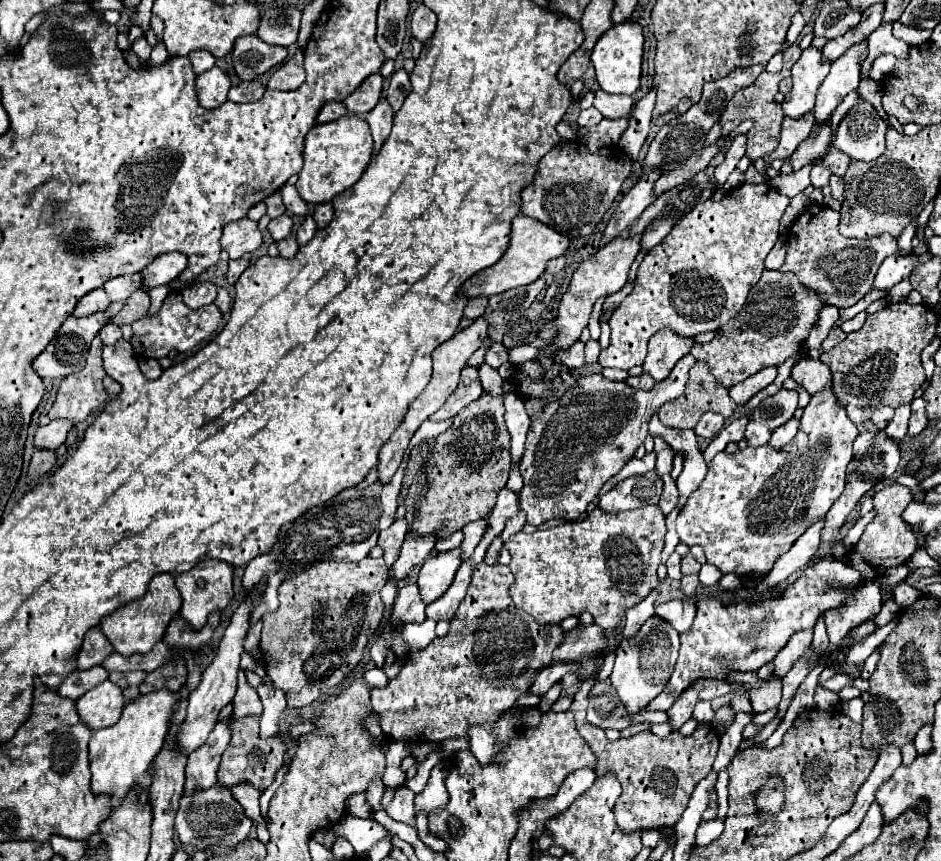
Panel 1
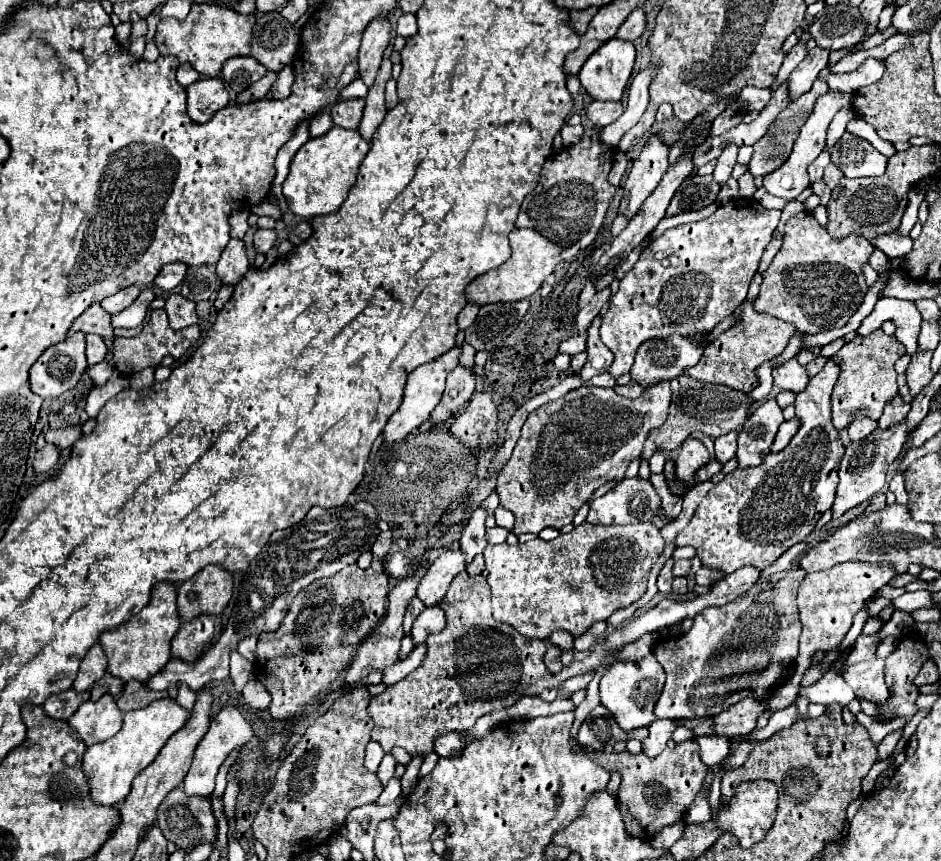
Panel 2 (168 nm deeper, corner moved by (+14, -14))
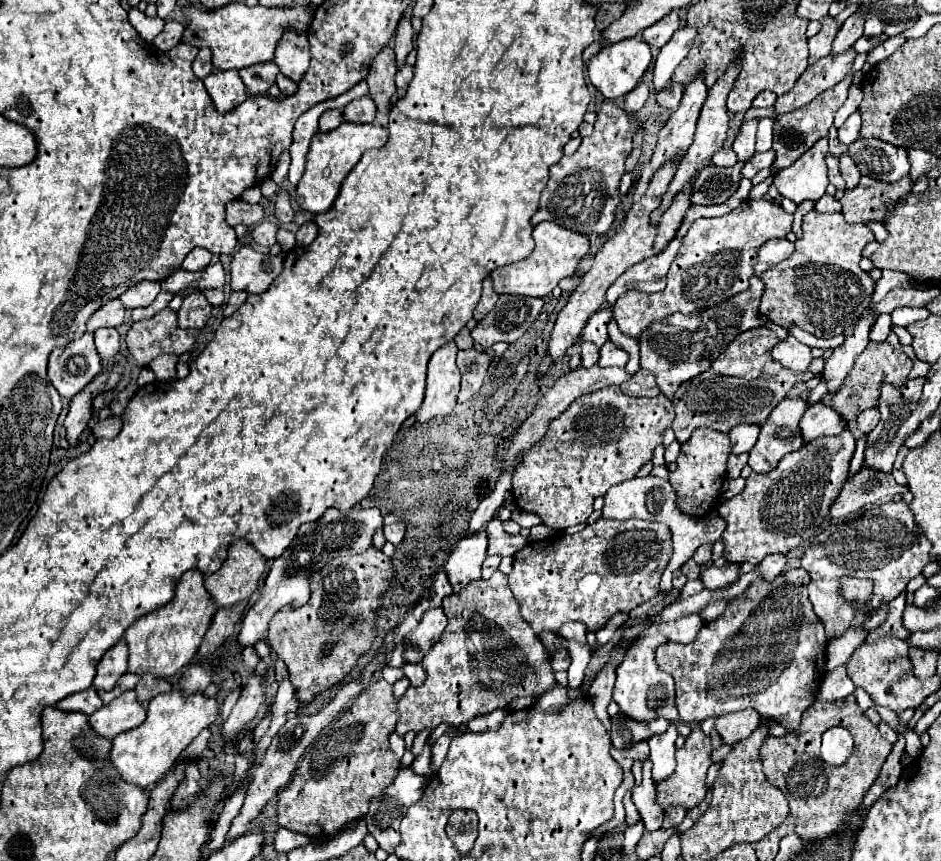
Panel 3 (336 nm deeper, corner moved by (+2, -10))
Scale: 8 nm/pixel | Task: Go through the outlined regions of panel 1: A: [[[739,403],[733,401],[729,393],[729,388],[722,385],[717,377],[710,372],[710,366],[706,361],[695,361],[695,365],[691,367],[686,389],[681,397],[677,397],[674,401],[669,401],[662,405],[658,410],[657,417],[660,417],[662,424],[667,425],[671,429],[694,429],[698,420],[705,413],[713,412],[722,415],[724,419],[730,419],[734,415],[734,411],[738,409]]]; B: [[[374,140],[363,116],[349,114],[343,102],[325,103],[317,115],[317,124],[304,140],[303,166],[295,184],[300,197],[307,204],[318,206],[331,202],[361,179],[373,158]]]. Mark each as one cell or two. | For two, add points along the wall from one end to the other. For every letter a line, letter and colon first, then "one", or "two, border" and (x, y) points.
A: one
B: two, border (348, 114), (329, 122), (317, 123)

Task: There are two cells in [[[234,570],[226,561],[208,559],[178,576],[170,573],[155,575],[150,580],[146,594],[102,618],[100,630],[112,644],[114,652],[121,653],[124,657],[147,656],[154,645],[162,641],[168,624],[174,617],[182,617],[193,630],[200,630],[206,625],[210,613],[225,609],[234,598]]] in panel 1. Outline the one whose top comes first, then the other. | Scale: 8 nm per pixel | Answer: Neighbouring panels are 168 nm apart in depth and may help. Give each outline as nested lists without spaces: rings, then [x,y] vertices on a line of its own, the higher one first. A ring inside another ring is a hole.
[[[208,559],[199,562],[190,571],[175,576],[175,583],[182,596],[182,607],[180,608],[179,617],[185,620],[193,630],[200,630],[206,625],[208,615],[214,611],[223,610],[228,603],[234,598],[232,589],[232,575],[234,567],[226,561],[219,559]]]
[[[160,573],[150,580],[148,590],[142,598],[132,601],[113,614],[102,618],[99,623],[100,630],[110,641],[114,652],[121,653],[124,657],[147,656],[154,645],[162,641],[168,624],[179,616],[182,607],[182,596],[176,586],[175,576],[170,573]]]

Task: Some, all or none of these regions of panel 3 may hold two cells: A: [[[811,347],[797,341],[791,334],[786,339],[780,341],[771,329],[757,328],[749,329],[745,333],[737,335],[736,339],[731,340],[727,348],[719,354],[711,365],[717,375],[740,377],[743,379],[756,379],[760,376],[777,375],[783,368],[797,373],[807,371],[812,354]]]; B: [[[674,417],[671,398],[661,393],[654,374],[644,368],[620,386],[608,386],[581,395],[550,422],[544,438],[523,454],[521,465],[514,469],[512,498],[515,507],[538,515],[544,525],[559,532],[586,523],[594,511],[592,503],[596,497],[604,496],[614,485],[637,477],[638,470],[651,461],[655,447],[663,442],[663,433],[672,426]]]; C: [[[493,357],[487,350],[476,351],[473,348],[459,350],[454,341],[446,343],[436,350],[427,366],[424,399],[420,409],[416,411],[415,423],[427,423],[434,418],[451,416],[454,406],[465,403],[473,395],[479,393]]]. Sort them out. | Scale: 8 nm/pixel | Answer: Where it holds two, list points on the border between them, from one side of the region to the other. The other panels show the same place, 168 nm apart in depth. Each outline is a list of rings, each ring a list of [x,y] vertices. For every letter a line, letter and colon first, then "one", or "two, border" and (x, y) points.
A: two, border (779, 340), (771, 348), (770, 356), (783, 367)
B: two, border (620, 386), (620, 389), (625, 394), (634, 396), (654, 396), (660, 392)
C: two, border (458, 349), (456, 365), (461, 374), (461, 381), (456, 395), (457, 403)

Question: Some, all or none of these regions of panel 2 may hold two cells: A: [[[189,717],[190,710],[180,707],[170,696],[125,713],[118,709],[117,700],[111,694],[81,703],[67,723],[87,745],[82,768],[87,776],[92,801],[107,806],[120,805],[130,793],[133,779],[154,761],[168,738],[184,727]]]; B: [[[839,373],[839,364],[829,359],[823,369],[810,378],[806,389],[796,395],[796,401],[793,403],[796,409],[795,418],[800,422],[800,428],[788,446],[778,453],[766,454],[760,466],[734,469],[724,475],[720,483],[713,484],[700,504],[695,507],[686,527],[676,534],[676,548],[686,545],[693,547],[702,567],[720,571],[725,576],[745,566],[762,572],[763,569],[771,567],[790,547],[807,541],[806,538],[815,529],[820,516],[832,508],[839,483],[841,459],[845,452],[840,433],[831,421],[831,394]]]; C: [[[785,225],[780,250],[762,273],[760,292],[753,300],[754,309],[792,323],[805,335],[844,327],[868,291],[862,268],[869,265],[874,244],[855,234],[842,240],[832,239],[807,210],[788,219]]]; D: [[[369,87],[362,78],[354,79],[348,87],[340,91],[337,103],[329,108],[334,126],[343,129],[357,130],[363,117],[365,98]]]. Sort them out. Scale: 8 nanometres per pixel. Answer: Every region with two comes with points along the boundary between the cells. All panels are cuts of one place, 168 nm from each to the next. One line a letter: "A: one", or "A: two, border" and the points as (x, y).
A: two, border (124, 713), (122, 715), (121, 727), (114, 734), (87, 746)
B: one
C: one
D: two, border (364, 99), (352, 97), (337, 101)

